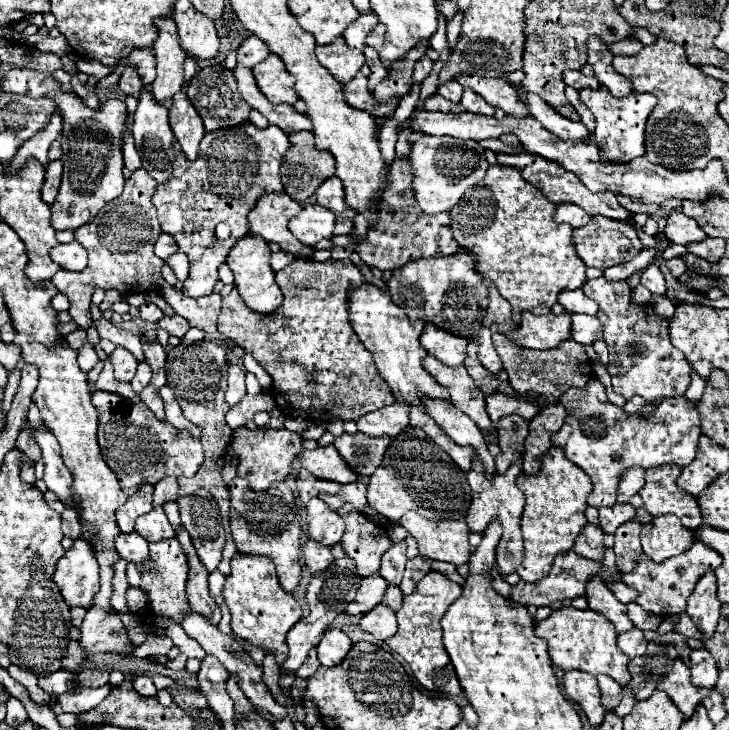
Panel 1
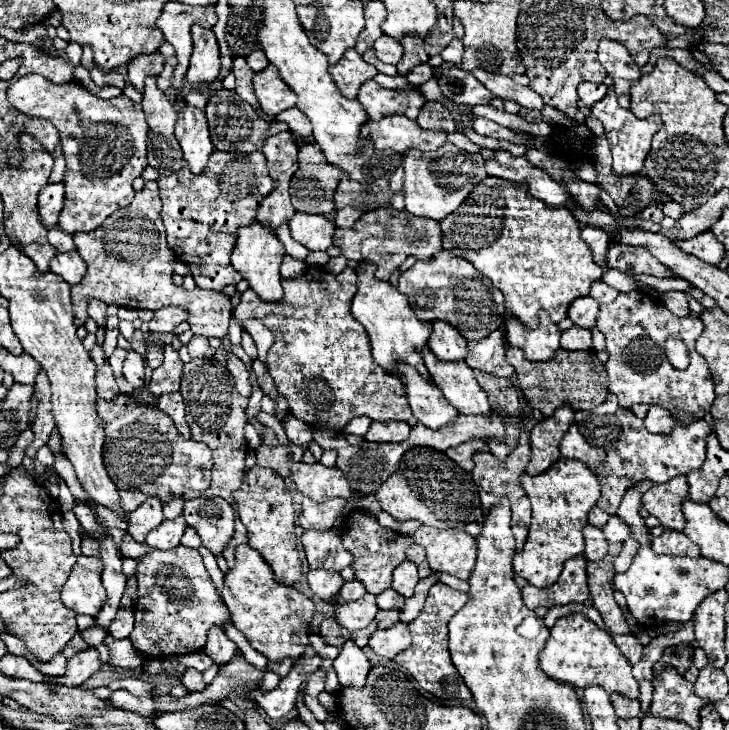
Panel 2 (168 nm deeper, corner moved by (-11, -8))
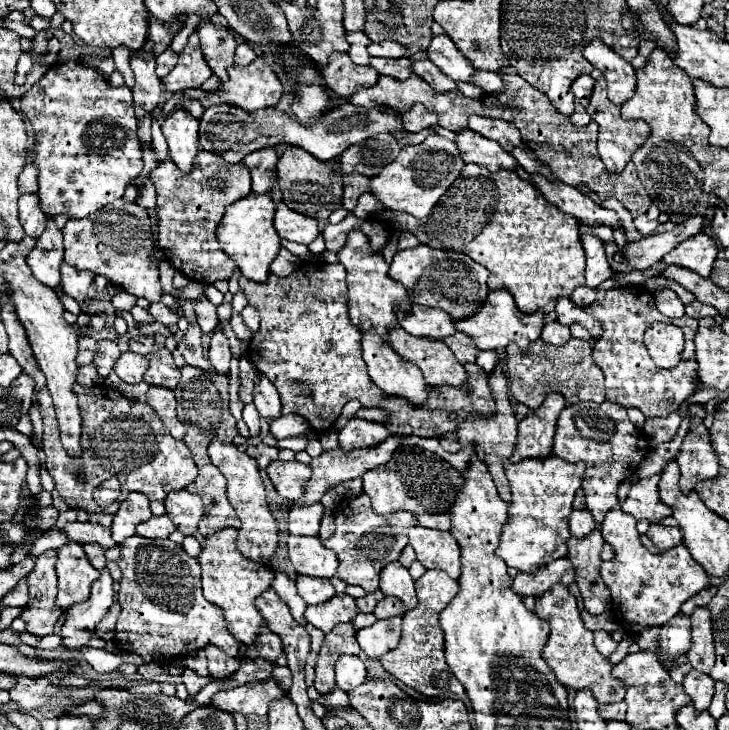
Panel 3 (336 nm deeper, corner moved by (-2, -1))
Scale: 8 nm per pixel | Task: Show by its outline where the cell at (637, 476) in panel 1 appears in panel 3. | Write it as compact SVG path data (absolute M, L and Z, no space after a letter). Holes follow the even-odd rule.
M615 507L607 511L601 533L605 541L613 545L615 557L601 563L601 577L611 591L611 611L615 619L627 629L645 629L651 625L665 625L679 613L683 601L691 599L701 589L709 589L711 581L685 545L677 545L663 553L651 553L641 543L635 525L635 517L623 513L623 509Z

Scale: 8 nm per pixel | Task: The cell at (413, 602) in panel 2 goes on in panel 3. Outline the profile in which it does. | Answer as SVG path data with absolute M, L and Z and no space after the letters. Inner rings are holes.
M385 597L377 603L373 613L377 619L391 619L393 615L405 615L405 609L403 609L403 603L397 601L395 597Z

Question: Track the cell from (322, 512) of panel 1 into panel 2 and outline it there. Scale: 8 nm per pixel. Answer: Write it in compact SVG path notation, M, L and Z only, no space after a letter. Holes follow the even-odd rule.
M308 530L302 534L302 546L310 570L322 568L340 572L342 568L352 564L352 554L342 548L342 538L334 530L330 532Z

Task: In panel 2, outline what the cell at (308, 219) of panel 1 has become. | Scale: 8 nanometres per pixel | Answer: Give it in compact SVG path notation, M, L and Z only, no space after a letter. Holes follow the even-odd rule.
M296 212L290 222L290 236L308 250L328 250L332 246L334 222L326 216L312 216Z

